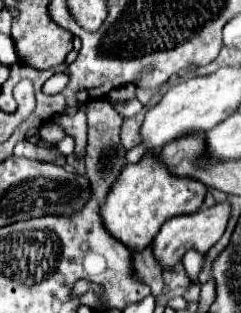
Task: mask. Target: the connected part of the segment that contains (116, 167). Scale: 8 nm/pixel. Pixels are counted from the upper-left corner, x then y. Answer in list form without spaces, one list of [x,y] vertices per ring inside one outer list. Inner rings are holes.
[[[94,99],[86,103],[86,115],[88,115],[88,147],[86,147],[86,175],[90,179],[90,185],[94,187],[94,197],[102,201],[106,193],[110,191],[110,185],[118,177],[120,169],[124,167],[124,155],[122,145],[118,143],[118,131],[122,125],[122,117],[114,111],[114,107],[106,99]]]

